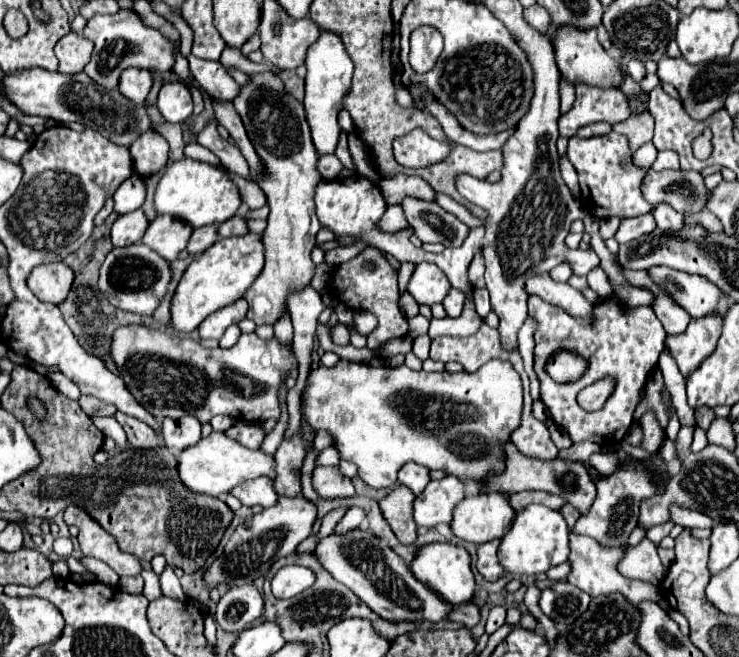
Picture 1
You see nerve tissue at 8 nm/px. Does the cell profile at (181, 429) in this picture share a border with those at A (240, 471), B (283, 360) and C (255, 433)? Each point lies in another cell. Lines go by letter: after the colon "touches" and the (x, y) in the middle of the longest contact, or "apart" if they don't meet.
A: touches (189, 445)
B: touches (184, 415)
C: apart

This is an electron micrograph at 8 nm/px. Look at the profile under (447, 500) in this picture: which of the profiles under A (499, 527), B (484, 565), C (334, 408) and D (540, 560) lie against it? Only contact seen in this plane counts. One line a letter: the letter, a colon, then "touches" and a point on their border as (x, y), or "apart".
A: touches (452, 511)
B: apart
C: touches (456, 478)
D: apart

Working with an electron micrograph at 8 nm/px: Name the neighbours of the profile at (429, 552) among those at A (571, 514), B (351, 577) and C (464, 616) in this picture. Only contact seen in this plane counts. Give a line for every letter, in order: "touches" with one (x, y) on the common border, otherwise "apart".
A: apart
B: touches (427, 588)
C: touches (462, 603)

